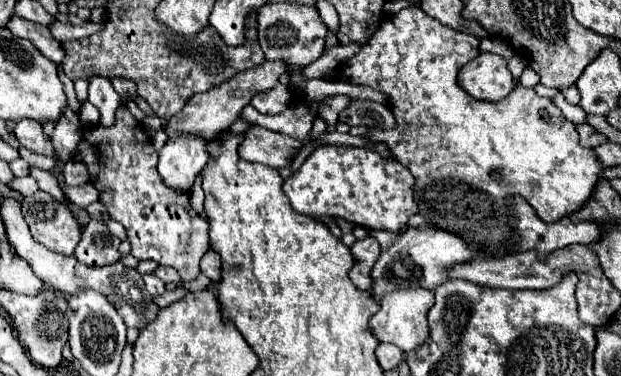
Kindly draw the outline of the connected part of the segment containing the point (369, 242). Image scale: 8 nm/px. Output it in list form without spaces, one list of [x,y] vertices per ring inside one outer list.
[[[366,236],[364,240],[356,240],[356,244],[350,248],[354,256],[354,266],[350,270],[350,280],[360,290],[370,290],[370,270],[374,262],[380,256],[380,244],[374,236]]]

